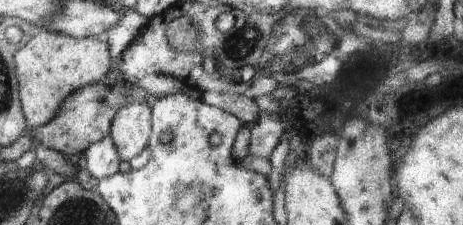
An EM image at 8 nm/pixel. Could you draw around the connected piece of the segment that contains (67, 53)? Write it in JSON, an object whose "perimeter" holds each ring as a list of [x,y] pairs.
{"perimeter":[[[54,30],[34,31],[30,44],[18,52],[18,80],[21,83],[22,108],[29,121],[30,132],[50,123],[57,116],[62,100],[74,91],[97,83],[115,67],[110,45],[105,37],[72,38]]]}

